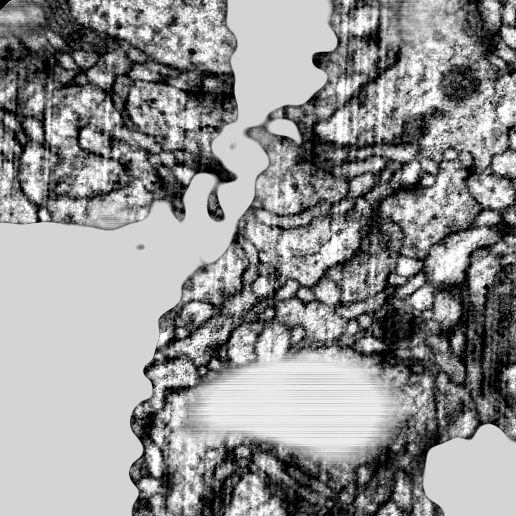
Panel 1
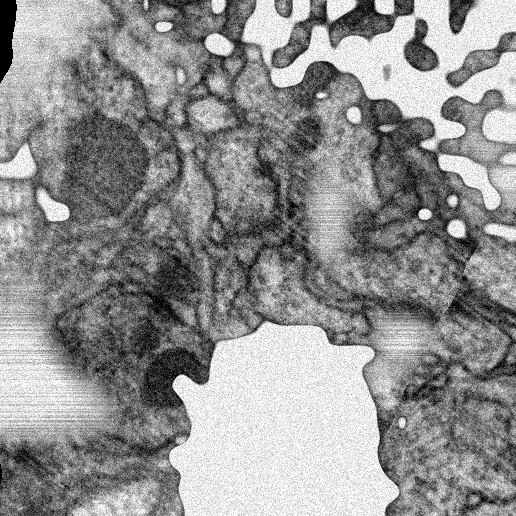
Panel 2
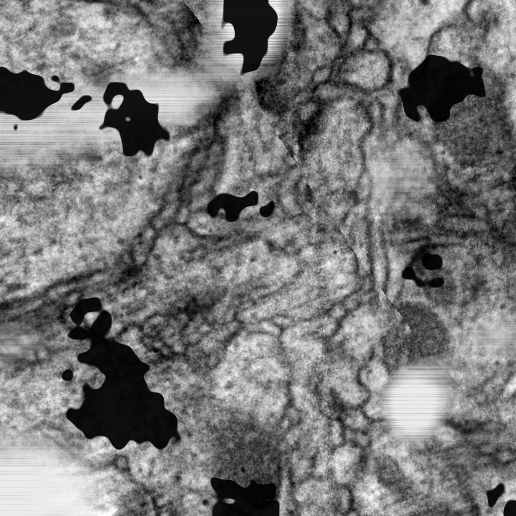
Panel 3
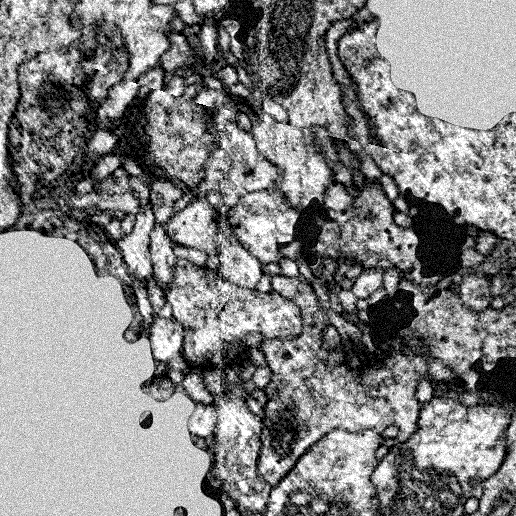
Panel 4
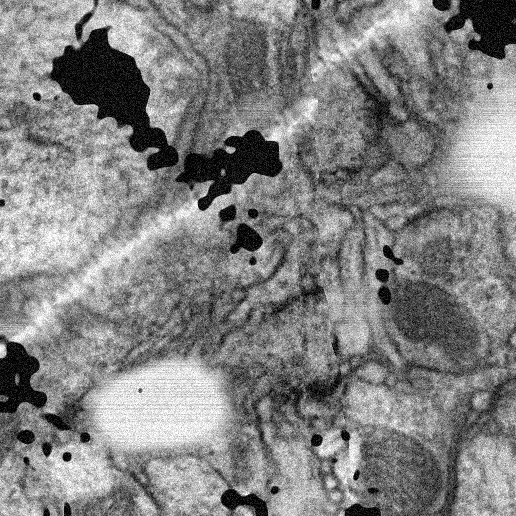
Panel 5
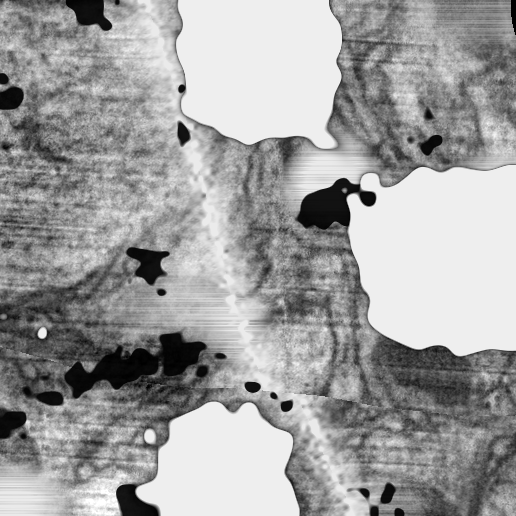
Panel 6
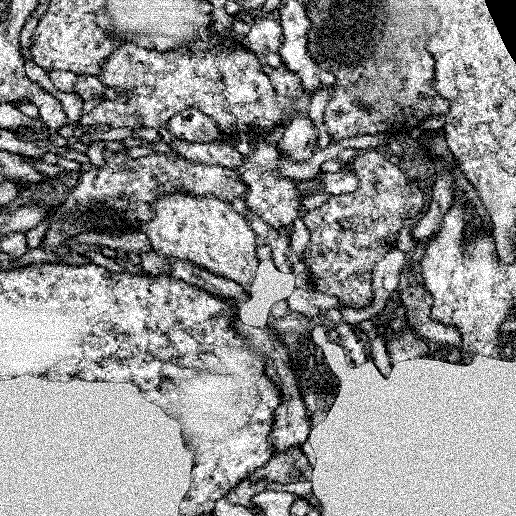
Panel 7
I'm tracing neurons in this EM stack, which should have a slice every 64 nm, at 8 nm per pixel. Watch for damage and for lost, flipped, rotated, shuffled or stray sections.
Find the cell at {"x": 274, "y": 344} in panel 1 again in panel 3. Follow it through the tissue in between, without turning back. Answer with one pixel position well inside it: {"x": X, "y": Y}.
{"x": 374, "y": 376}

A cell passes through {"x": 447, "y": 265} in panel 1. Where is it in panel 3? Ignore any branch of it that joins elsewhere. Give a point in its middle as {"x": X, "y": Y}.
{"x": 379, "y": 165}

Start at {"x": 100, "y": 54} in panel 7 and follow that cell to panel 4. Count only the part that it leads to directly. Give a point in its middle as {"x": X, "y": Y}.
{"x": 335, "y": 473}

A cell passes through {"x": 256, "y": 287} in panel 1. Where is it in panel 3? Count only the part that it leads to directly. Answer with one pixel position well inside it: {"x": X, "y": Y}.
{"x": 325, "y": 325}

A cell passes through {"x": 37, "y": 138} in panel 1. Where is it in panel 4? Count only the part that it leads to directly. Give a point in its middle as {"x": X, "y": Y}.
{"x": 435, "y": 371}

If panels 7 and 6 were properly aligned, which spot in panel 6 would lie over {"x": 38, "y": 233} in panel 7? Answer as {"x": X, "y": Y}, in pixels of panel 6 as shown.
{"x": 65, "y": 324}

